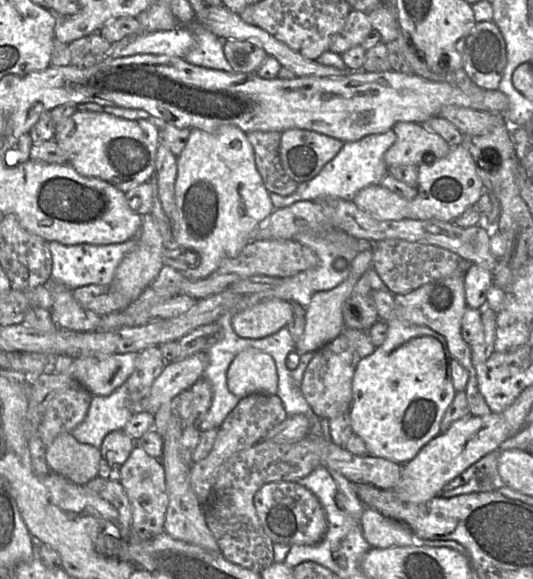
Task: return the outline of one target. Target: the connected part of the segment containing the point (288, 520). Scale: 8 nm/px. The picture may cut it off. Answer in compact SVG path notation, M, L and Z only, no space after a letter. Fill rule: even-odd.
M280 481L264 484L254 496L256 513L265 533L274 543L313 545L319 543L327 530L325 511L318 498L298 482Z

